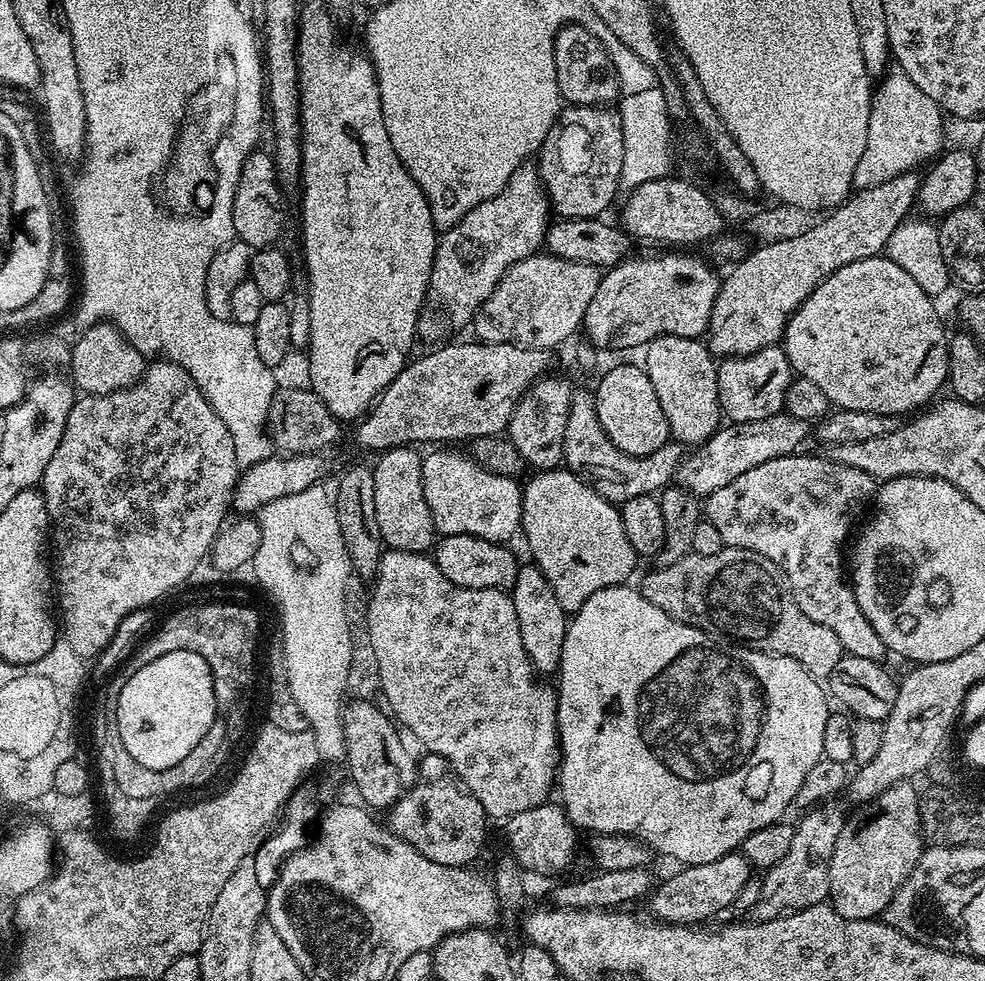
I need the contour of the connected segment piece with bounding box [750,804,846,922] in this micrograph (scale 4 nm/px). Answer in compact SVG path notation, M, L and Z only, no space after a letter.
M834 805L817 806L801 815L804 817L794 827L790 851L782 857L778 866L763 873L762 898L754 902L750 913L753 921L777 920L780 916L787 916L789 912L797 912L828 900L830 858L836 849L838 834L842 834L846 823L843 810L832 806Z

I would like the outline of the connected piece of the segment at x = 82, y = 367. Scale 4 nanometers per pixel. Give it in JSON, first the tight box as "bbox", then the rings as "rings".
{"bbox":[70,322,146,396],"rings":[[[111,322],[92,324],[79,333],[76,345],[70,348],[73,385],[85,396],[101,396],[132,388],[142,378],[146,367],[146,357],[132,345]]]}

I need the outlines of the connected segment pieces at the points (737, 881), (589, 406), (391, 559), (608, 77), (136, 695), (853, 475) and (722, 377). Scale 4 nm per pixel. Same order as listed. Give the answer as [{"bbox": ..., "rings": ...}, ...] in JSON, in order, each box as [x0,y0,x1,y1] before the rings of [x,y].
[{"bbox":[651,850,754,926],"rings":[[[739,850],[727,852],[722,858],[714,858],[714,862],[690,864],[679,869],[665,884],[657,883],[651,893],[652,912],[657,921],[666,924],[686,924],[700,926],[711,916],[731,909],[738,898],[738,890],[742,890],[747,880],[753,879],[754,869]]]},{"bbox":[564,391,686,504],"rings":[[[573,391],[572,405],[570,406],[570,414],[566,422],[566,432],[564,434],[564,459],[567,471],[573,472],[575,476],[579,476],[581,480],[588,481],[594,491],[602,498],[606,498],[611,504],[625,504],[630,498],[638,498],[639,496],[651,496],[663,492],[665,488],[673,483],[677,469],[680,468],[680,462],[686,455],[685,445],[669,442],[664,444],[658,450],[654,450],[654,454],[646,457],[631,456],[622,450],[618,450],[618,446],[614,446],[614,442],[610,442],[610,438],[606,434],[606,430],[602,430],[602,422],[598,422],[598,410],[596,409],[596,398],[591,391],[580,392]]]},{"bbox":[366,551,560,818],"rings":[[[385,551],[380,559],[375,580],[371,581],[372,597],[366,600],[367,624],[370,644],[378,658],[378,670],[381,671],[380,689],[382,696],[388,699],[391,715],[405,729],[412,731],[412,736],[420,744],[425,744],[428,752],[446,758],[446,762],[456,774],[457,780],[468,789],[468,792],[478,798],[482,810],[489,818],[507,818],[530,810],[539,804],[549,803],[554,785],[558,780],[560,766],[560,728],[556,724],[556,701],[558,692],[555,687],[543,684],[534,671],[530,658],[526,654],[526,646],[522,646],[522,634],[518,630],[518,614],[514,614],[514,602],[507,591],[499,588],[483,588],[474,590],[466,586],[454,586],[438,570],[435,559],[423,552]]]},{"bbox":[554,23,621,106],"rings":[[[565,23],[556,32],[554,38],[554,81],[565,105],[582,106],[611,105],[621,95],[620,80],[616,77],[616,68],[612,65],[612,56],[604,49],[604,44],[588,28],[580,24]]]},{"bbox":[117,650,218,770],"rings":[[[174,650],[155,658],[148,666],[143,666],[123,686],[117,700],[117,730],[122,738],[122,746],[130,750],[130,758],[150,770],[166,770],[198,742],[202,734],[217,723],[218,709],[212,685],[212,675],[198,654],[186,650]]]},{"bbox":[706,455,886,661],"rings":[[[800,455],[770,458],[770,462],[762,462],[762,466],[754,466],[754,470],[746,470],[746,474],[741,474],[739,478],[734,478],[734,482],[722,486],[722,490],[714,490],[714,494],[706,498],[706,518],[714,522],[718,534],[722,534],[725,546],[764,556],[774,562],[802,614],[806,614],[806,618],[814,618],[814,622],[822,622],[822,626],[829,630],[834,630],[847,655],[883,661],[886,649],[882,638],[878,638],[874,626],[866,622],[866,614],[862,614],[862,608],[854,598],[852,585],[846,579],[846,568],[842,563],[842,553],[853,531],[852,523],[865,515],[877,491],[877,481],[862,470],[854,470],[854,466],[829,460],[827,455]]]},{"bbox":[718,347,794,423],"rings":[[[783,347],[763,348],[749,356],[730,356],[719,361],[718,402],[721,413],[731,423],[758,422],[758,418],[770,418],[784,411],[786,390],[794,378],[792,363]]]}]

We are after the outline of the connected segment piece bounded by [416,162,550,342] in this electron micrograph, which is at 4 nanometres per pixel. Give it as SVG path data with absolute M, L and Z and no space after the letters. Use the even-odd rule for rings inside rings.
M525 162L518 166L518 170L514 170L514 174L510 174L510 182L506 182L506 186L498 190L494 198L486 198L486 202L474 206L474 210L467 212L453 228L443 229L442 235L436 241L436 256L432 260L432 273L428 283L430 304L440 312L432 312L429 316L428 313L421 315L416 324L419 339L440 342L447 337L444 335L448 328L467 329L476 311L486 302L486 298L490 298L490 294L494 294L503 276L518 262L541 251L549 223L550 205L548 194L540 180L540 169L535 163Z

